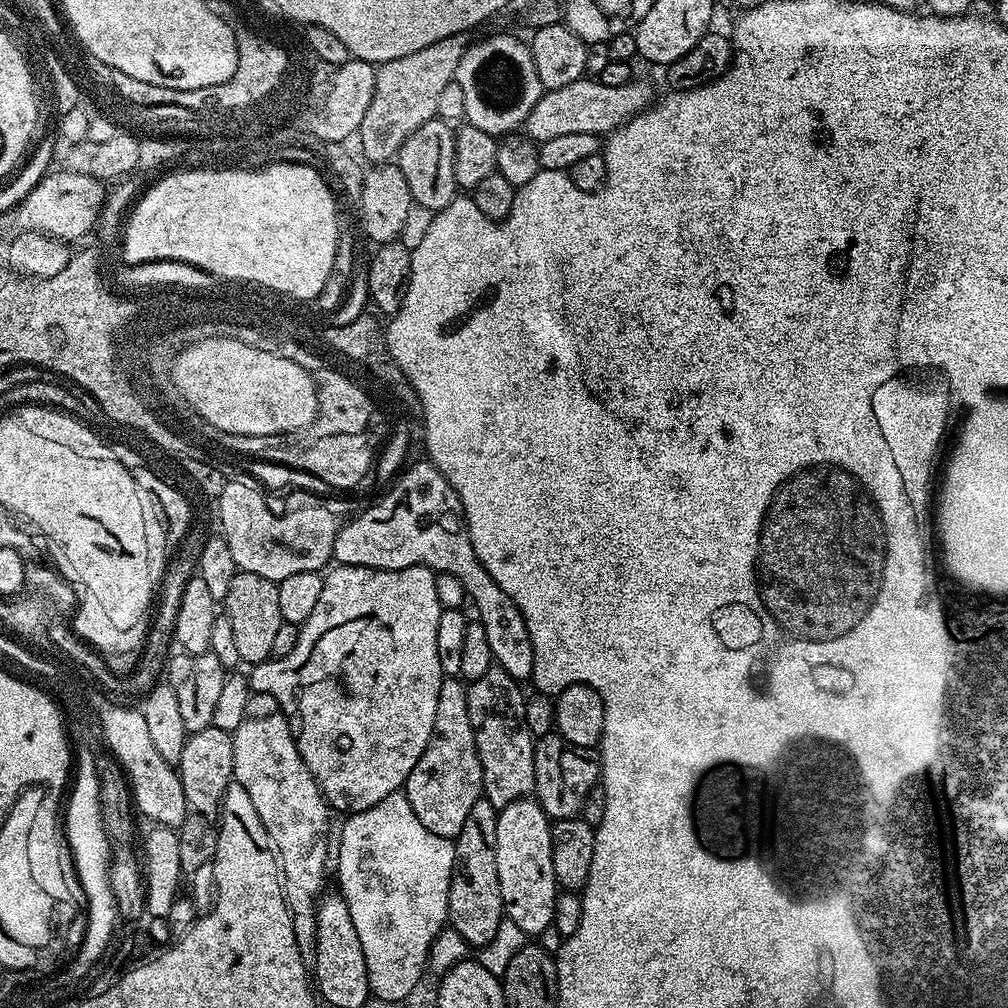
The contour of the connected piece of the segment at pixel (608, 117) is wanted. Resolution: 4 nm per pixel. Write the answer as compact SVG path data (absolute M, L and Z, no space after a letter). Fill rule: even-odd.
M581 77L568 86L547 89L532 108L524 123L524 132L536 143L546 142L552 138L567 134L590 133L595 136L611 134L618 128L623 128L640 112L645 112L654 103L652 88L644 80L633 78L622 86L606 86L599 78Z

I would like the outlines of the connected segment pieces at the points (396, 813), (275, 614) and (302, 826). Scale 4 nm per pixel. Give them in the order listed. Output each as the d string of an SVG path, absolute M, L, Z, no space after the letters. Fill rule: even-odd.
M403 791L390 794L378 802L378 806L370 806L370 810L365 812L354 812L347 817L344 829L340 832L340 849L334 852L334 868L336 864L336 876L340 879L338 891L344 897L346 906L350 910L350 919L354 921L354 931L358 934L358 942L362 942L362 954L366 958L366 970L368 971L368 990L377 1000L405 1000L425 979L424 968L429 967L432 943L436 936L444 931L448 924L448 895L450 894L450 882L452 881L452 871L456 865L456 846L452 840L442 838L438 834L430 834L422 822L418 822L418 814L414 814L414 806L405 798Z
M237 571L226 598L222 601L222 612L230 618L238 654L245 665L260 664L269 659L274 650L274 638L284 624L282 606L278 606L277 581L262 578L262 574Z
M277 714L266 718L244 720L242 726L232 733L234 742L235 783L250 794L250 802L254 802L254 810L258 810L258 818L268 835L268 843L274 849L274 855L280 865L286 906L290 910L290 922L294 925L294 942L298 942L298 954L302 954L302 962L312 966L316 963L316 905L325 891L324 867L330 864L330 848L328 852L328 812L330 805L324 799L324 793L310 774L306 762L296 745L293 725L287 716Z

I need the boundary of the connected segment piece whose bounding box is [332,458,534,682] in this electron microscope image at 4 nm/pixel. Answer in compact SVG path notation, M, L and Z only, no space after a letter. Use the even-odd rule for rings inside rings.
M421 458L417 464L412 464L409 468L408 466L409 464L395 477L391 485L393 488L377 504L372 504L365 512L358 513L345 528L343 525L337 531L336 540L332 544L333 557L341 565L352 564L391 572L410 566L422 566L431 568L435 573L454 574L454 578L458 578L458 582L462 582L462 586L468 592L470 604L476 607L476 612L480 615L477 616L478 623L482 630L486 630L486 642L490 645L495 667L506 670L506 674L510 674L510 678L517 682L531 681L534 670L534 646L526 630L524 615L520 613L518 606L514 606L510 594L506 594L506 590L502 590L502 586L498 586L494 578L490 578L486 566L478 562L478 554L474 554L474 546L470 542L468 524L464 521L464 507L454 486L450 486L448 479L427 458Z

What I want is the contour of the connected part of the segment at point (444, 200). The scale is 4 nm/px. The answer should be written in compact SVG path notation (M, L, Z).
M439 118L426 122L402 142L400 153L395 158L395 165L402 170L402 178L406 178L406 186L410 186L410 194L417 205L420 204L435 214L450 206L450 202L458 195L458 185L454 178L454 142L456 133L451 123Z

